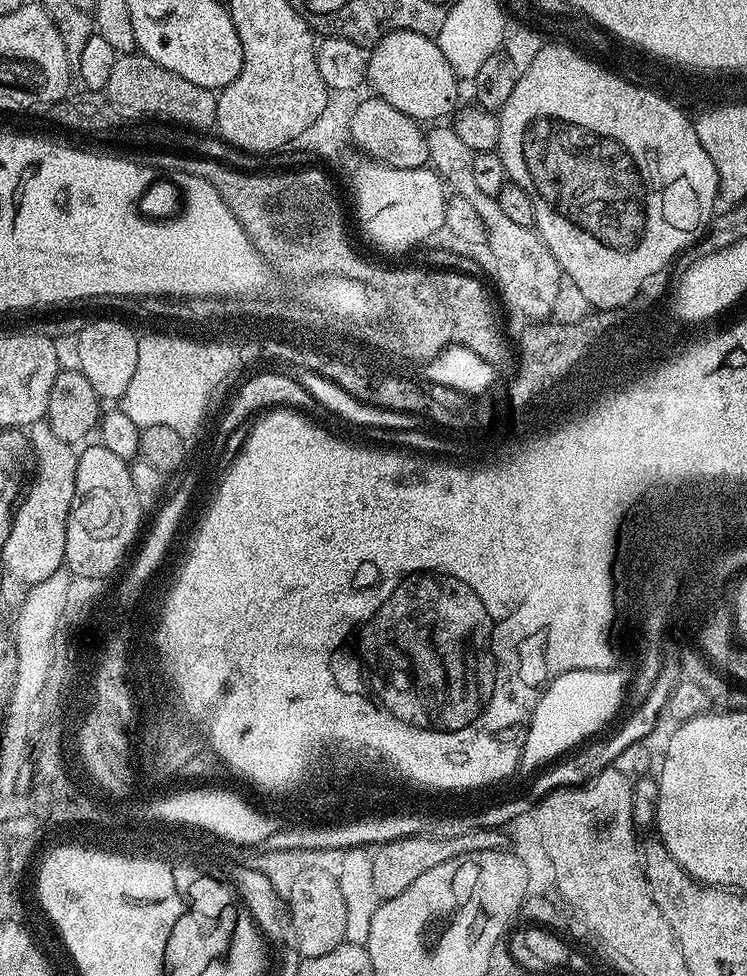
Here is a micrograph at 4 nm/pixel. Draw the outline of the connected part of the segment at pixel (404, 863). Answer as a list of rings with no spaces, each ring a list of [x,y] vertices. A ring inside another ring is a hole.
[[[479,828],[457,836],[408,836],[400,837],[397,840],[387,841],[384,844],[375,845],[372,852],[372,881],[374,891],[378,898],[389,900],[398,898],[406,886],[412,885],[421,874],[434,866],[442,866],[450,858],[465,856],[467,852],[485,852],[486,850],[500,850],[505,847],[506,836],[503,831],[497,828]]]

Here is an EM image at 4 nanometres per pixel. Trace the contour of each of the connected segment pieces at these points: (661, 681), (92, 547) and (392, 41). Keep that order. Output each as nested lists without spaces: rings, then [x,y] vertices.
[[[671,657],[667,661],[666,666],[660,667],[657,677],[651,681],[650,690],[645,696],[642,704],[637,708],[636,712],[625,722],[624,726],[608,740],[600,740],[598,738],[589,741],[583,745],[578,751],[575,751],[569,758],[563,759],[555,766],[549,767],[547,770],[541,771],[539,775],[532,781],[532,792],[536,798],[543,798],[549,792],[556,791],[559,787],[575,787],[582,784],[590,777],[596,776],[602,769],[611,767],[614,760],[621,752],[630,748],[632,744],[649,739],[649,735],[653,732],[659,718],[665,713],[669,698],[673,694],[670,686],[674,686],[672,682],[678,676],[680,670],[679,661]]]
[[[101,442],[89,443],[88,449],[85,452],[81,451],[76,458],[76,481],[74,482],[74,502],[70,506],[70,514],[68,515],[68,521],[66,522],[66,550],[64,551],[64,564],[66,568],[69,568],[76,576],[81,576],[81,581],[93,581],[102,580],[108,577],[115,577],[118,570],[116,567],[124,560],[124,555],[128,552],[128,547],[136,540],[136,535],[141,535],[142,529],[140,530],[140,515],[142,515],[142,509],[140,507],[138,490],[134,488],[134,481],[131,478],[131,470],[129,468],[129,461],[118,458],[117,454],[113,451],[108,450],[106,446]]]
[[[389,32],[374,45],[367,57],[366,80],[369,85],[372,83],[371,91],[375,95],[410,118],[421,122],[440,122],[443,116],[453,115],[458,77],[454,70],[450,70],[446,54],[442,54],[439,43],[433,37],[417,32]]]

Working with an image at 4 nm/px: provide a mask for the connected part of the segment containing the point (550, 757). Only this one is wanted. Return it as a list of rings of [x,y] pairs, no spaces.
[[[624,668],[598,670],[572,670],[553,677],[544,689],[535,707],[531,721],[525,727],[523,752],[520,755],[519,771],[535,775],[537,771],[555,763],[560,757],[567,755],[576,747],[583,745],[588,739],[595,737],[618,712],[624,692],[628,684],[628,674]]]

